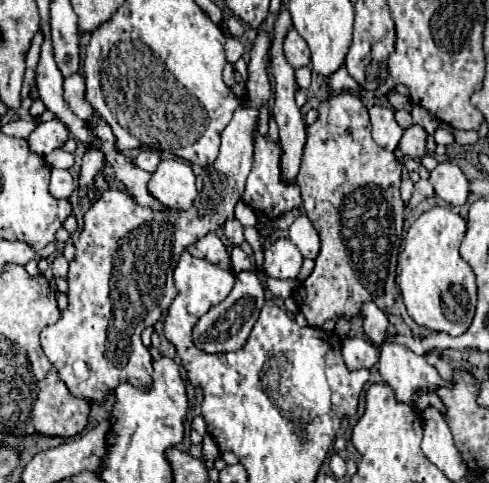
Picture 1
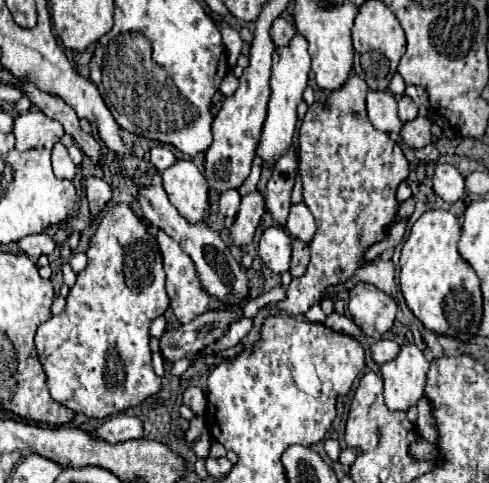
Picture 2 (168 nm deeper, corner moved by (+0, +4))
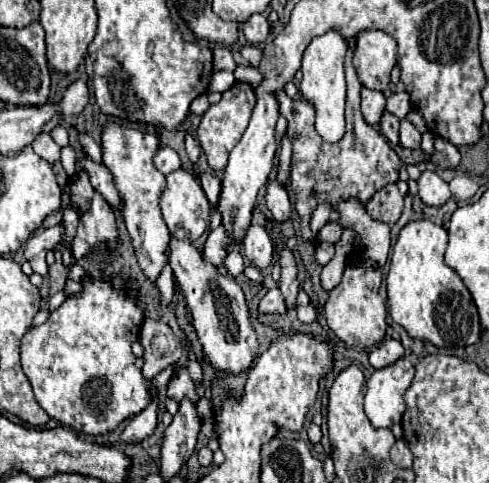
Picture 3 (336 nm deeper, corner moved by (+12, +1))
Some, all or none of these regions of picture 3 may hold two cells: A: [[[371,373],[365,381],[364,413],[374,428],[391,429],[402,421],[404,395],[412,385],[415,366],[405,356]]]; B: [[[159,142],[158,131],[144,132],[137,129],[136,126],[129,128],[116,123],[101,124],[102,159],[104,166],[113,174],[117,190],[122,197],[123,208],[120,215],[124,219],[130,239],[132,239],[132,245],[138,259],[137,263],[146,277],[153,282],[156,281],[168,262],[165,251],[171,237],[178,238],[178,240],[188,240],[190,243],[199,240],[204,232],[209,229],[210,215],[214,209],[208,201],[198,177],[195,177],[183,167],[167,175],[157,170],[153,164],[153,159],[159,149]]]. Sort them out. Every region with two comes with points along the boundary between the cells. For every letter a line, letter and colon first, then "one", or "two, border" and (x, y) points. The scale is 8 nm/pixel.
A: one
B: two, border (165, 175), (164, 188), (158, 204), (171, 236)

